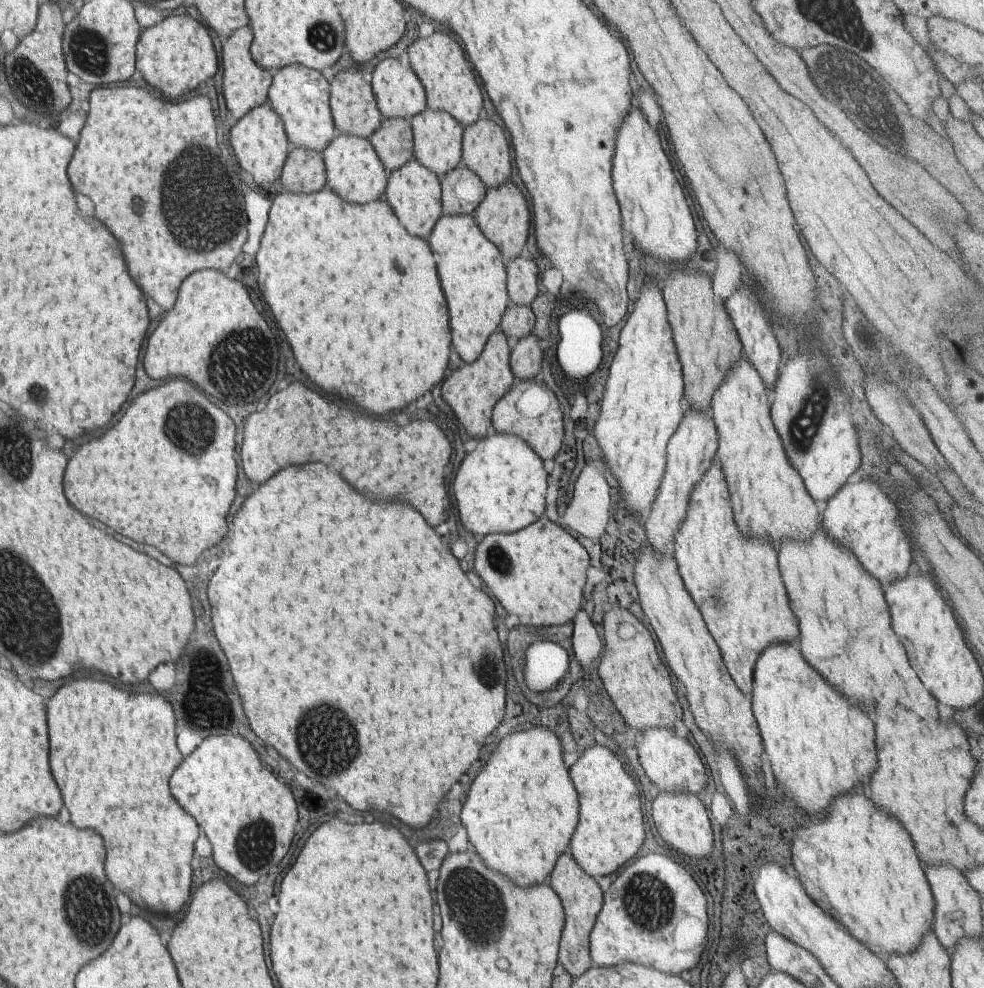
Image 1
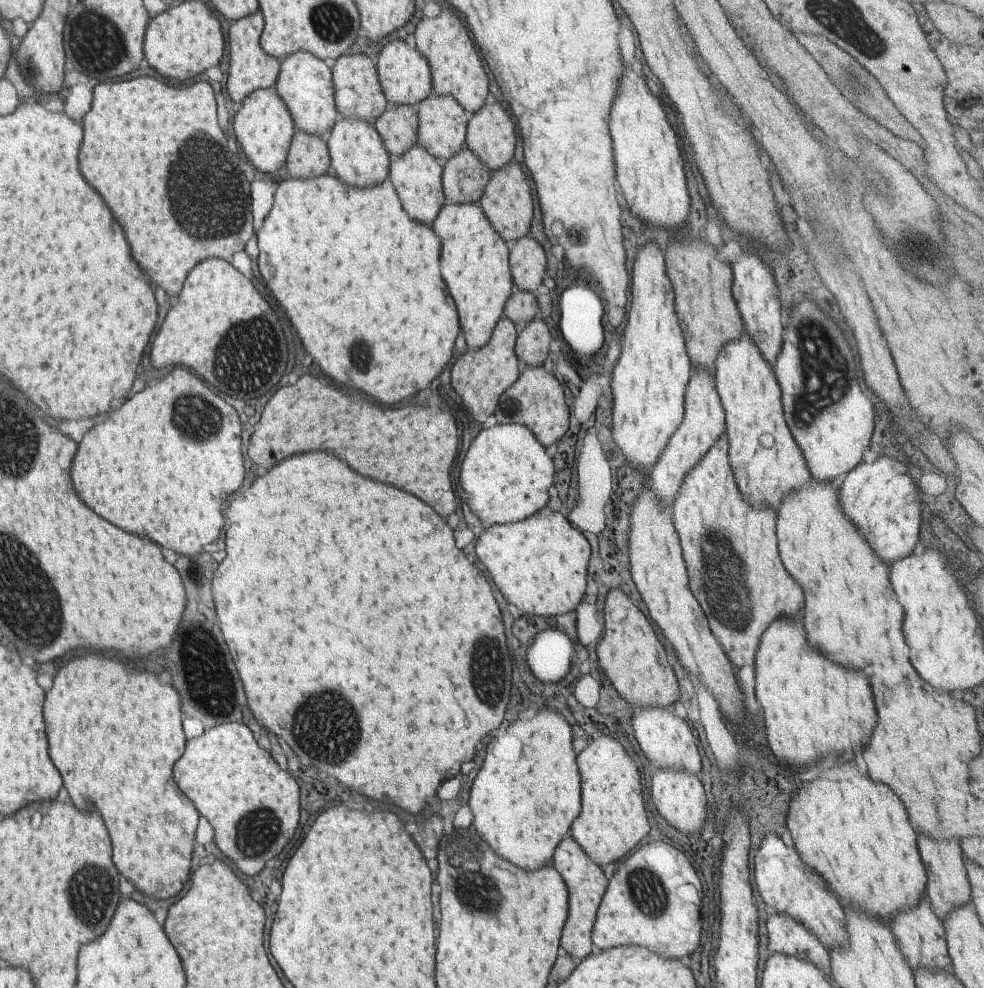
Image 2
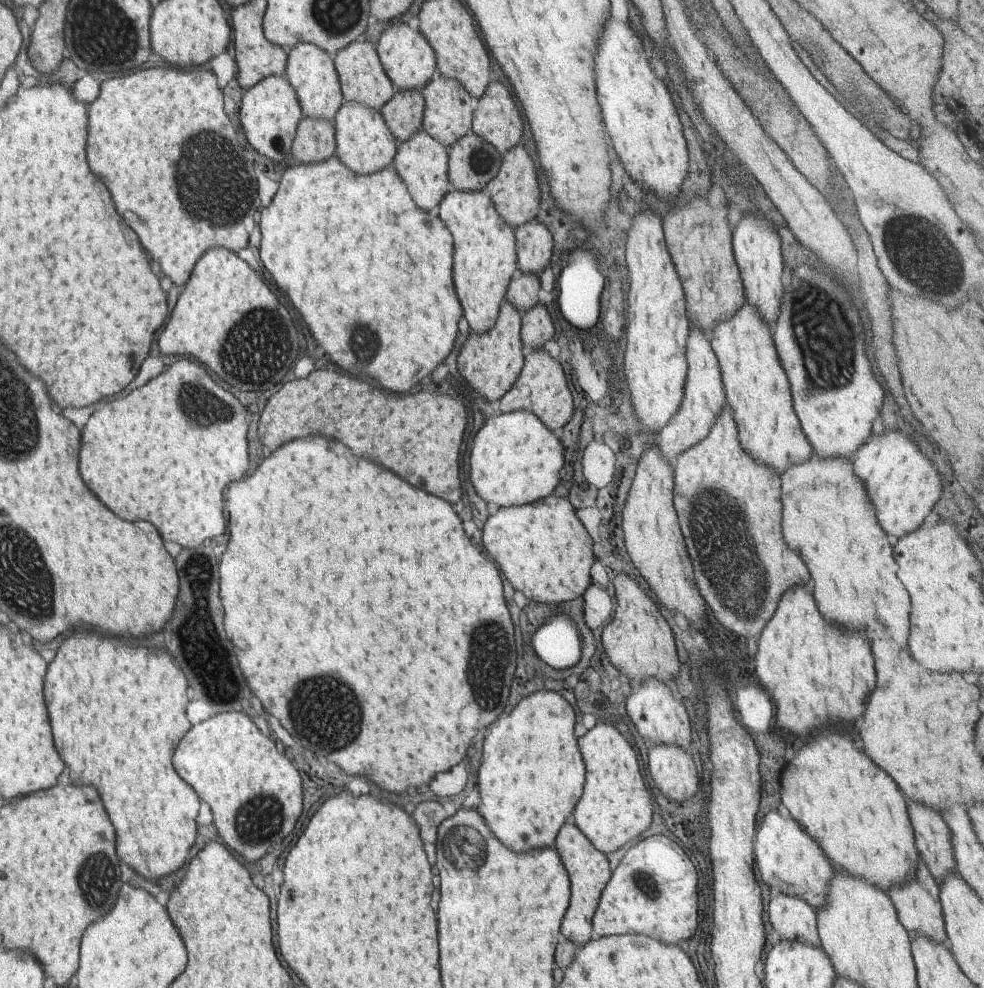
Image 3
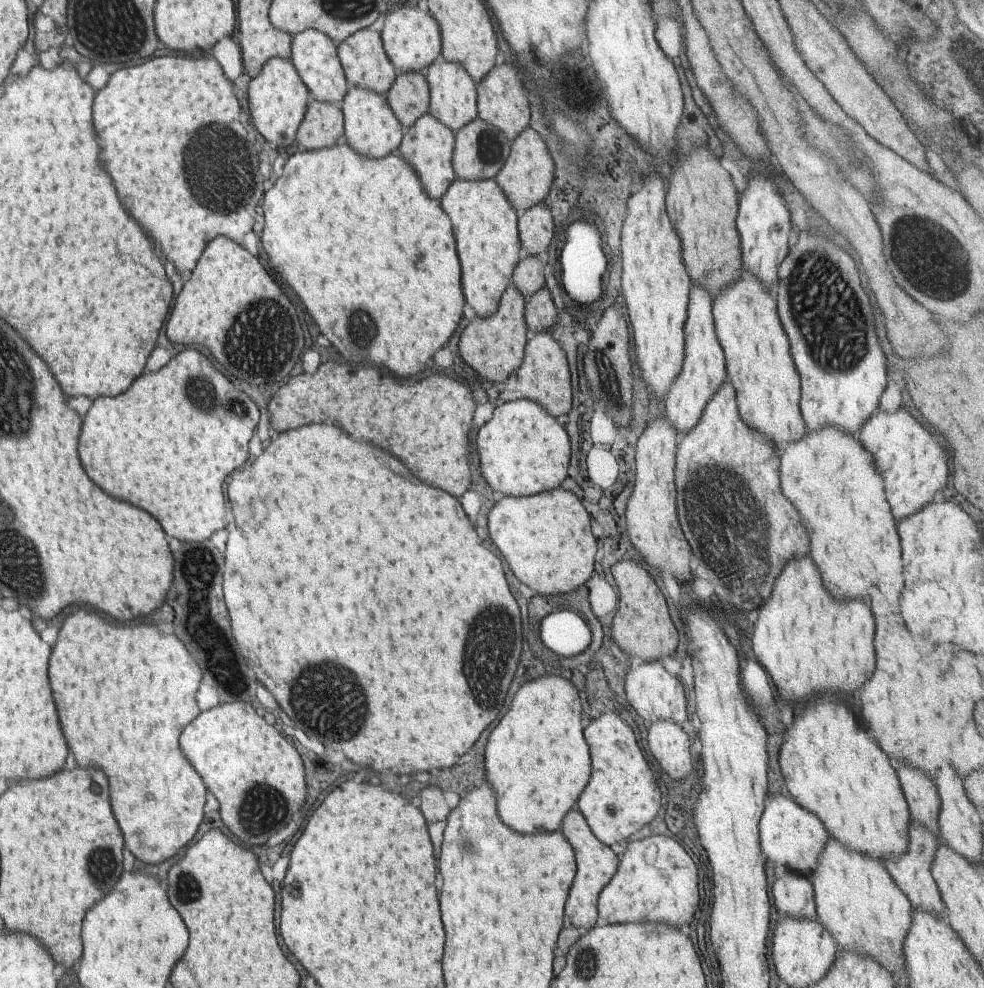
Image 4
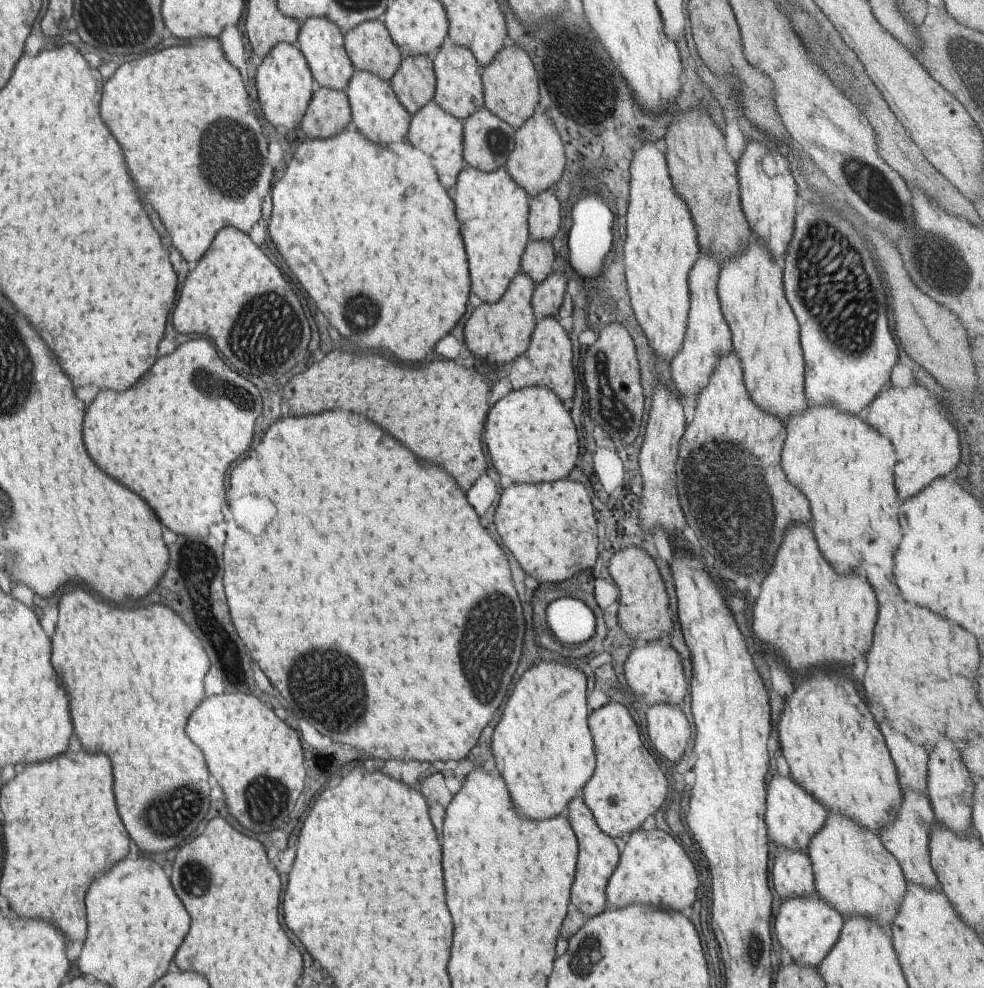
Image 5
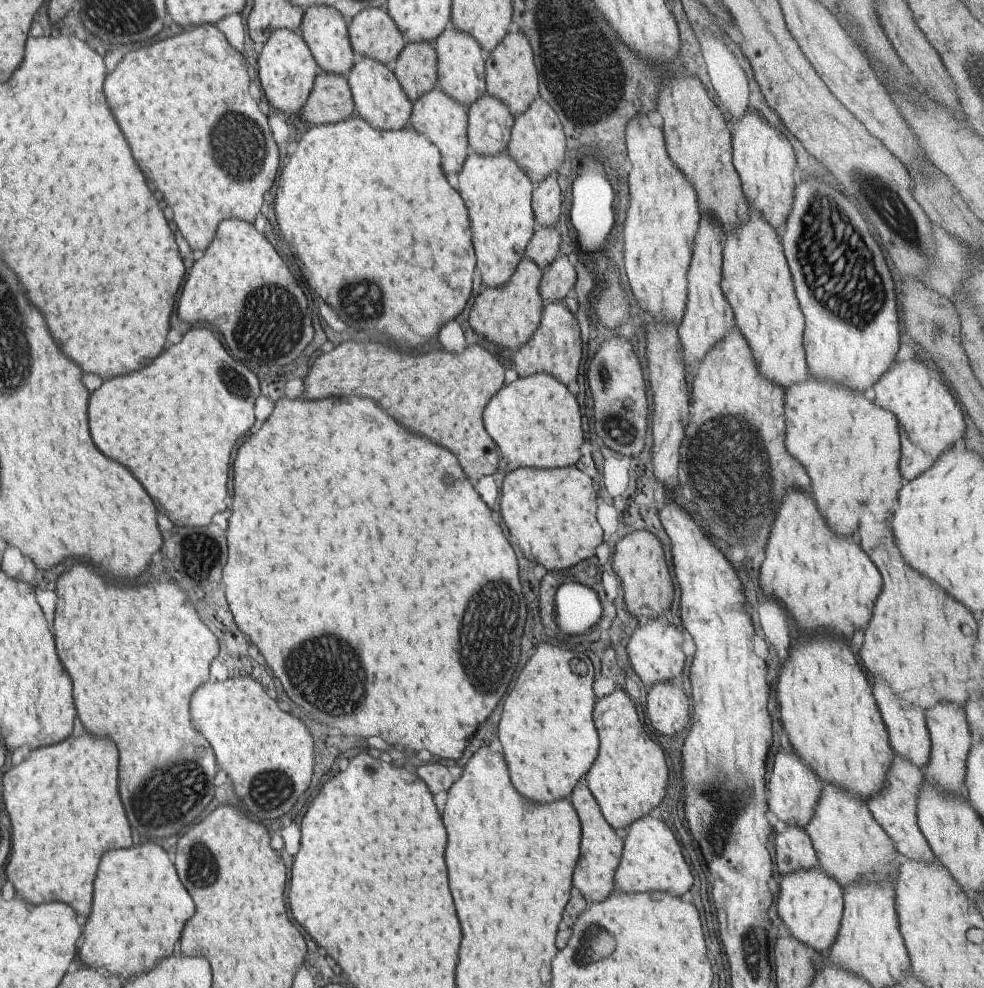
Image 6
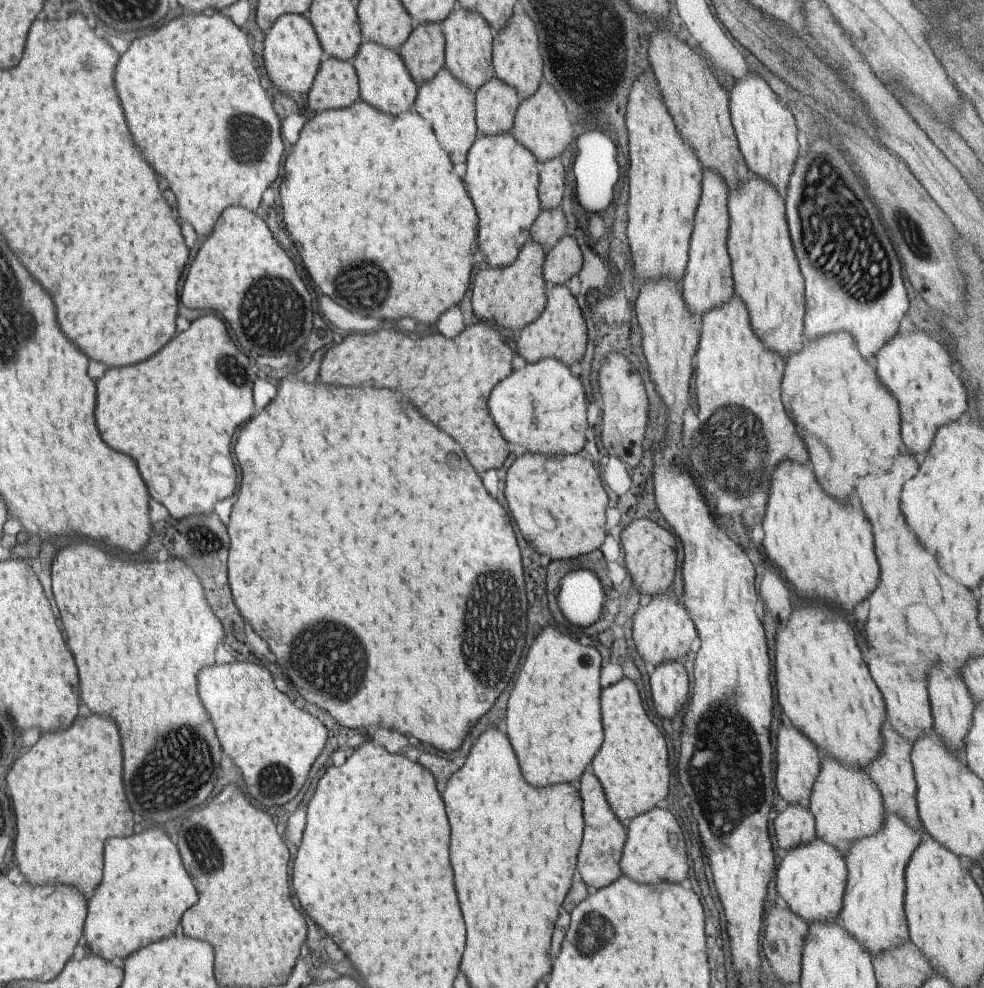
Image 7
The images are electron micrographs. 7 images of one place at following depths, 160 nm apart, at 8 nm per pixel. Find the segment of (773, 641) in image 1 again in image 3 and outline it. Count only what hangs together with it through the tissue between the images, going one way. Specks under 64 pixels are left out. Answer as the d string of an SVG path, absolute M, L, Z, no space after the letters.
M729 405L720 412L720 416L716 416L716 422L710 428L708 436L677 457L674 470L674 509L679 519L686 551L694 566L700 594L706 598L706 604L726 630L734 632L739 638L760 637L764 626L774 615L782 594L788 588L802 584L811 592L813 587L806 564L784 542L781 475L776 474L770 466L756 464L756 460L752 460L752 456L744 452L744 448L740 446L736 420Z

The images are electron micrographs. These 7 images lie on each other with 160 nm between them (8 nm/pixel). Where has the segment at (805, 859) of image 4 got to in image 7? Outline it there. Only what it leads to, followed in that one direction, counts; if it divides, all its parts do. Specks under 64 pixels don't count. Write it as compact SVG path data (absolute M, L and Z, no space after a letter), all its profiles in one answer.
M779 726L776 736L776 776L774 776L776 796L783 798L790 805L809 808L810 795L821 771L822 756L817 748L796 728Z

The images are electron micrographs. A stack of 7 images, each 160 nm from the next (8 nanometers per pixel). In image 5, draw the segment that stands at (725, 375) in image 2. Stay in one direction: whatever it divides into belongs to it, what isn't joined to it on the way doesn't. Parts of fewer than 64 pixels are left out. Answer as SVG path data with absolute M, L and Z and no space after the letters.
M752 236L748 250L732 256L721 267L718 299L726 324L732 332L733 352L744 368L744 381L752 402L776 416L782 423L809 406L805 390L805 361L798 340L800 326L784 294L782 264L774 261L768 248Z

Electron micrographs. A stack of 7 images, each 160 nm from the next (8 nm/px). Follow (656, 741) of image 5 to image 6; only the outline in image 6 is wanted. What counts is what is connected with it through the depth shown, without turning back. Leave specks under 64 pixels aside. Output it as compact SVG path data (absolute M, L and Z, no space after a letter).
M658 682L648 688L646 712L652 728L674 739L690 720L690 704L680 682Z

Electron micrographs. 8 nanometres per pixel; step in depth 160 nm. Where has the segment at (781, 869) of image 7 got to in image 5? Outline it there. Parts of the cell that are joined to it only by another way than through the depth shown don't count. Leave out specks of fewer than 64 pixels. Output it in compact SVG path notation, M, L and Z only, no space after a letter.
M794 896L782 901L782 906L774 920L776 938L781 948L800 966L819 967L820 962L830 954L838 941L845 918L842 914L820 900L820 896Z

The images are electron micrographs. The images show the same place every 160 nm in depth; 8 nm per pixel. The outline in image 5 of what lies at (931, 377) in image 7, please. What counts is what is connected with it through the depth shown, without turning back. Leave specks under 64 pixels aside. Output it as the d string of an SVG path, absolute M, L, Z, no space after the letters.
M916 382L906 389L888 385L873 402L870 402L863 417L872 428L876 428L882 436L886 436L896 450L894 480L896 480L896 492L902 501L918 494L936 478L947 476L960 461L960 438L949 410L945 409L926 387L916 384Z

